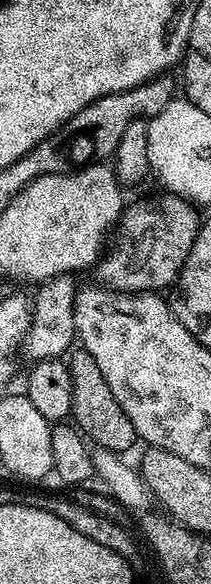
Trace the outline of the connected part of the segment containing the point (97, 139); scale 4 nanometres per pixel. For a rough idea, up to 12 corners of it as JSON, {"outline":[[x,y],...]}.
{"outline":[[164,74],[87,104],[67,123],[89,134],[98,159],[114,157],[135,118],[155,117],[174,99]]}

